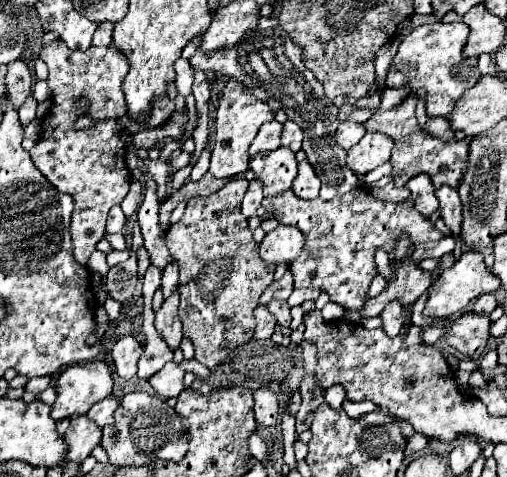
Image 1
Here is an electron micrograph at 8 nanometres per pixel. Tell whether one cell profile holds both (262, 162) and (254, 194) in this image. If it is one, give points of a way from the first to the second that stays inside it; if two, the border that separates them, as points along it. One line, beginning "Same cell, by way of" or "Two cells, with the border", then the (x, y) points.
Two cells, with the border (257, 179), (259, 179), (259, 181), (262, 181), (262, 190), (264, 193), (264, 198)

